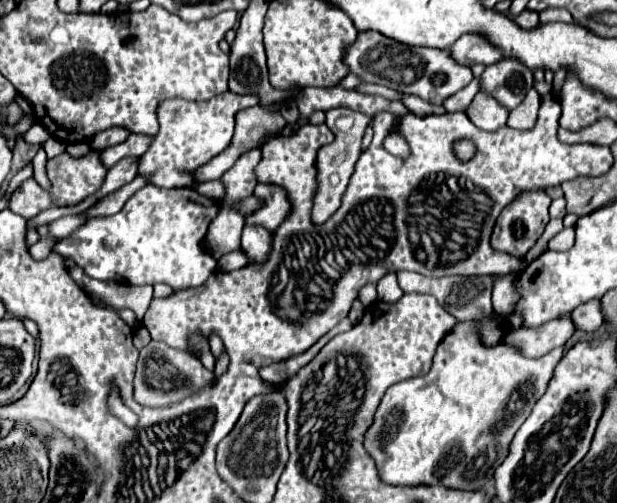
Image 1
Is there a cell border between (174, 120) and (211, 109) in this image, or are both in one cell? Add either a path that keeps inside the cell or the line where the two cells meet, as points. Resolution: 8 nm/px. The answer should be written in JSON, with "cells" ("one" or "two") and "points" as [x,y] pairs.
{"cells":"one","points":[[193,123]]}

